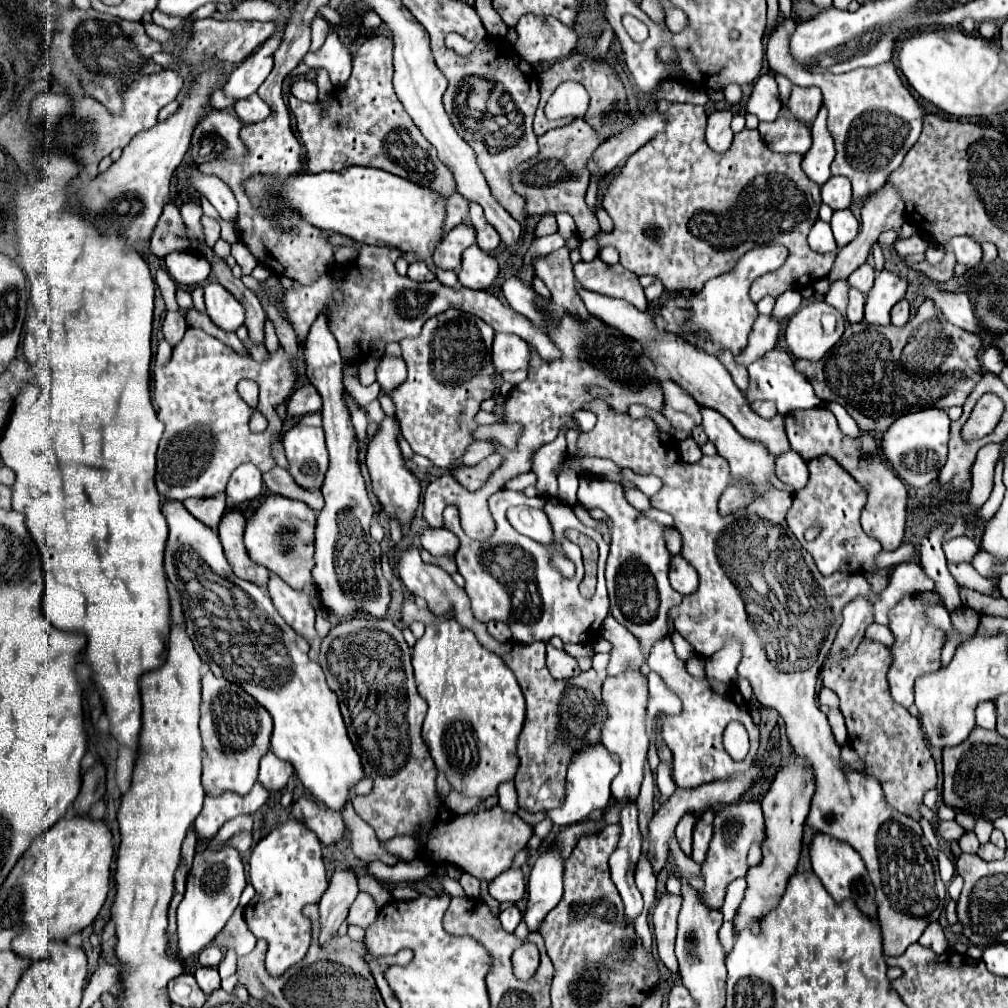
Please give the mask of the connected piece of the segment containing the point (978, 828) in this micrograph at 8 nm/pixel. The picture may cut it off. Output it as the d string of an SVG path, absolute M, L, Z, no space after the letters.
M977 819L977 825L975 825L975 835L977 835L977 839L979 839L981 843L987 843L987 841L989 841L991 831L993 831L991 821L987 821L987 819Z

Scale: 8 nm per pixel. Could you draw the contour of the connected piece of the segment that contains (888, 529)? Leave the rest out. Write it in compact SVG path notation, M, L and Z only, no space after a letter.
M815 407L807 411L795 411L785 415L785 429L791 443L791 449L795 449L805 461L811 461L819 455L829 455L843 469L847 469L859 485L863 485L867 493L867 505L861 513L861 525L863 531L875 539L881 541L885 551L895 551L905 535L905 523L907 523L907 487L891 469L891 463L881 453L881 437L871 433L861 433L859 437L843 435L843 431L837 425L835 415L829 409Z

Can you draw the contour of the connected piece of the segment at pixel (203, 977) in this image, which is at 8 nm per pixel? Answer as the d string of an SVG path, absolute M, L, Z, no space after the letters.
M199 967L199 969L195 971L195 979L197 979L199 987L201 987L207 995L221 987L221 977L219 977L219 973L217 973L215 967Z

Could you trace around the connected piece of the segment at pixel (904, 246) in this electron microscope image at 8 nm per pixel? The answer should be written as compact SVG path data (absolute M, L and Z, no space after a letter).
M913 235L909 239L899 239L895 243L895 251L911 251L911 253L917 253L917 255L923 255L927 251L929 243L925 243L919 235Z

